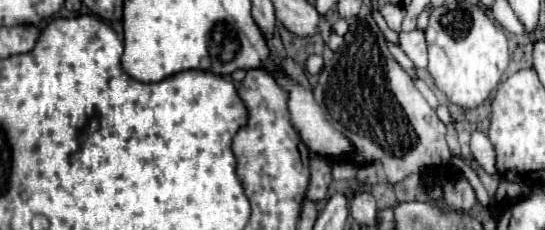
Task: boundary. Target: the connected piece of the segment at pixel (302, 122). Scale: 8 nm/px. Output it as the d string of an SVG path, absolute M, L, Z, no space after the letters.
M278 65L276 77L278 83L290 95L288 109L292 115L292 123L300 133L302 141L308 145L308 149L318 155L334 155L334 157L346 157L348 153L352 153L352 143L342 133L332 129L332 125L328 125L320 105L312 97L312 91L296 85L296 81L292 81L290 77L284 77Z

